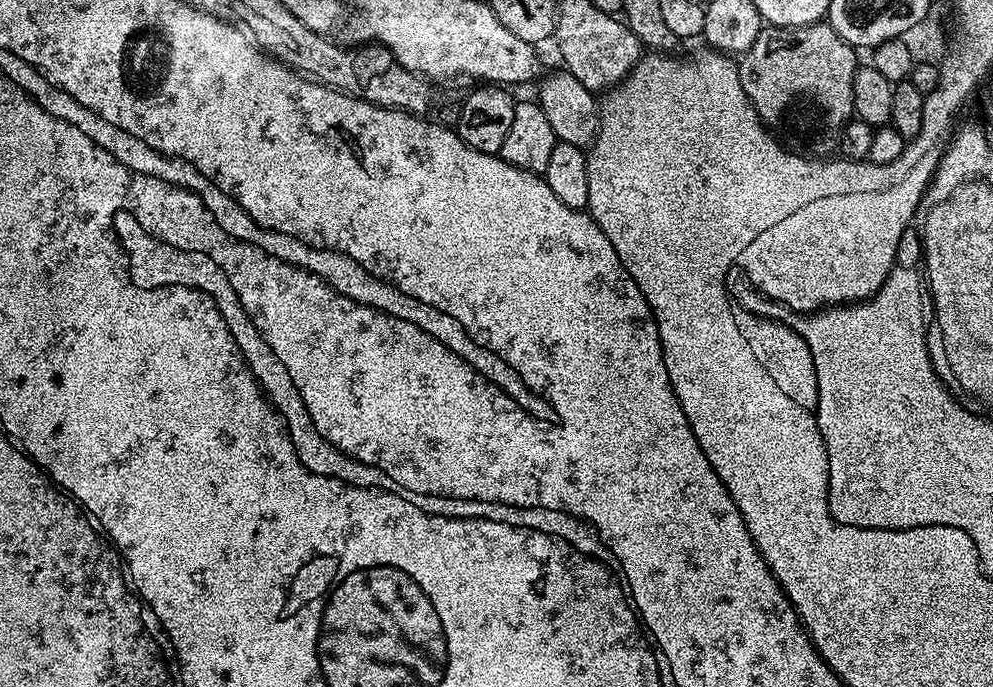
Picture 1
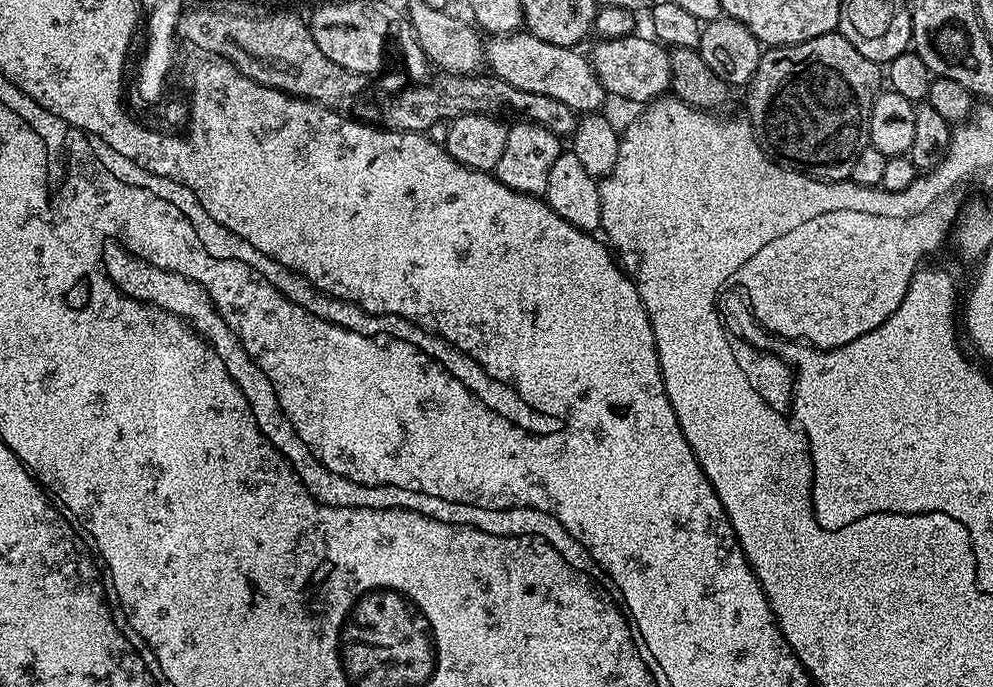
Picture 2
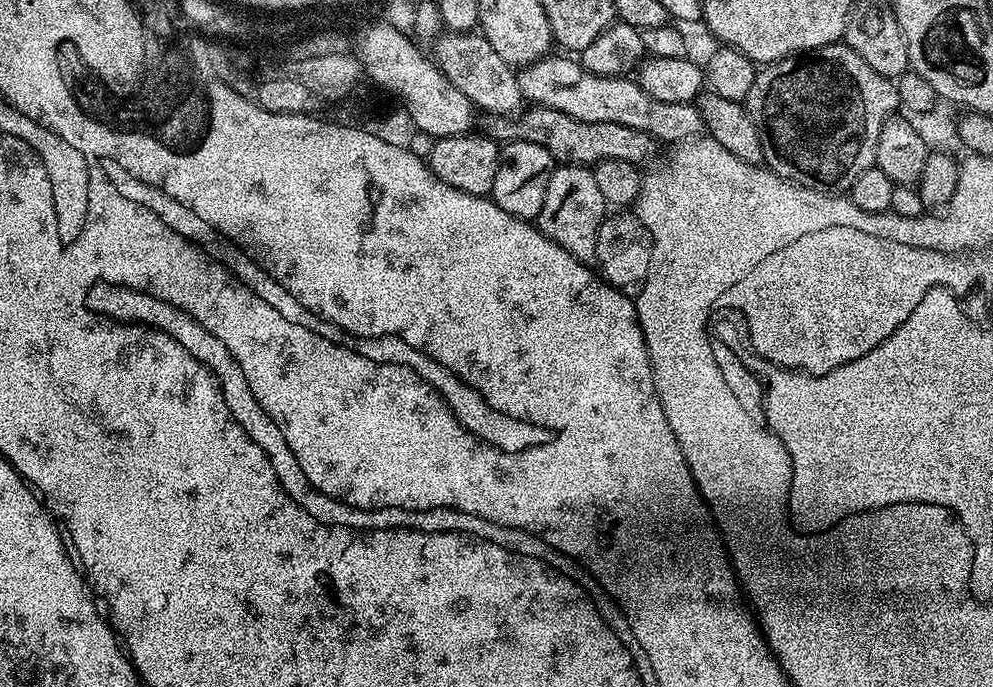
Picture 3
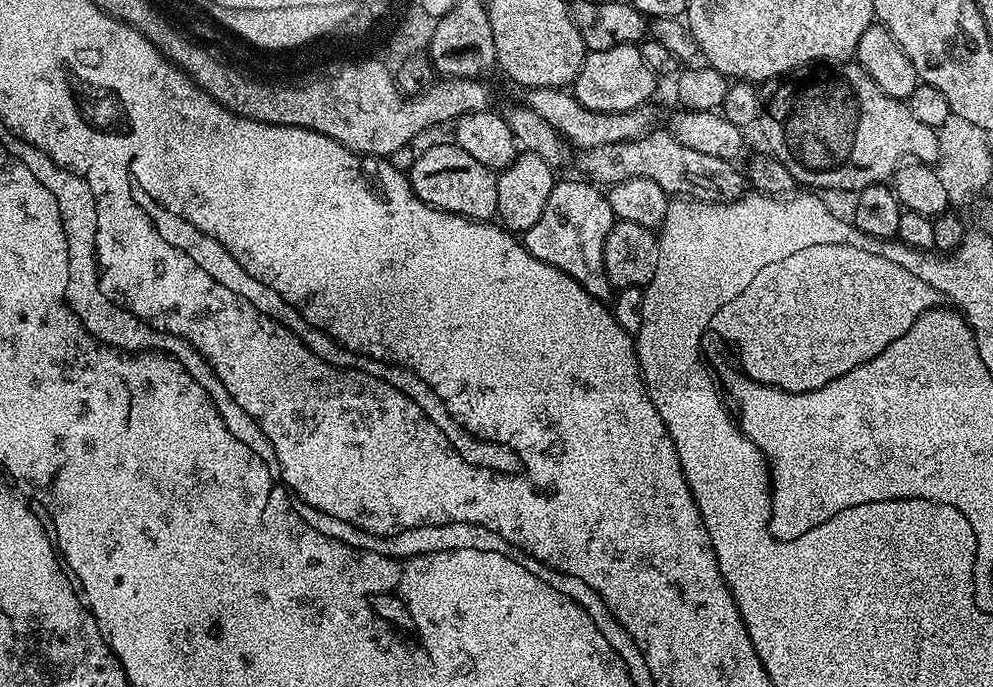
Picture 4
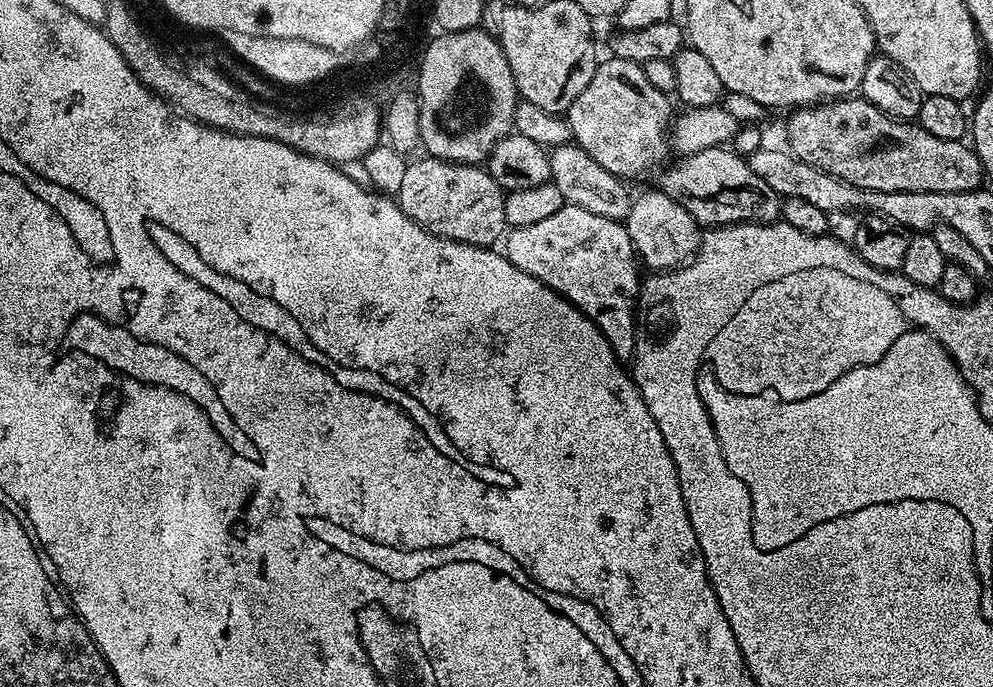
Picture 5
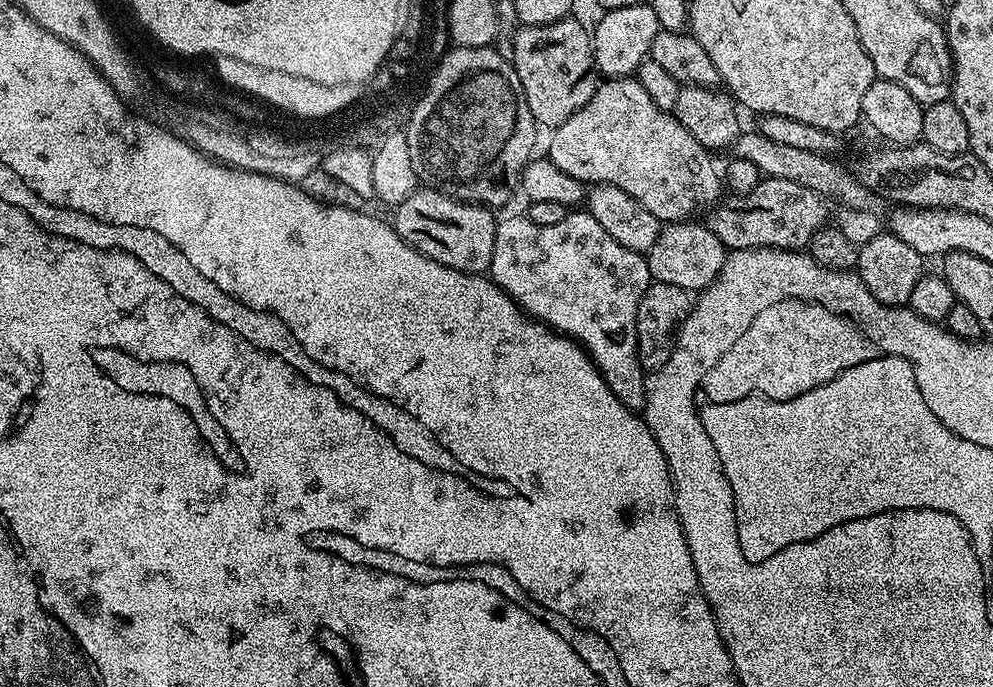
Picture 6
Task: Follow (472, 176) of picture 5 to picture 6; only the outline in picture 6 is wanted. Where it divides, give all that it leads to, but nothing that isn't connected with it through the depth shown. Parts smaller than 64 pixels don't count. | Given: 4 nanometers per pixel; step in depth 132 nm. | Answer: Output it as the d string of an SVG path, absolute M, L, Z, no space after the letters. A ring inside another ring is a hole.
M417 187L401 204L395 205L396 220L394 227L397 234L414 250L418 250L426 258L434 262L442 262L442 266L450 266L459 272L475 272L484 274L491 269L494 254L494 238L498 223L493 209L485 208L483 204L470 204L467 200L455 200L444 192L436 192L433 188Z

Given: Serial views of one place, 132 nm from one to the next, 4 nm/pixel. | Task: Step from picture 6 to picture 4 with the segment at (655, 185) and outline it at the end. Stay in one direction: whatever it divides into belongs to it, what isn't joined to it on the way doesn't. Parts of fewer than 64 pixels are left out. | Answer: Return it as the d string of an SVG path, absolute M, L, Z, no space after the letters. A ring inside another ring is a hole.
M635 44L610 46L610 50L588 52L585 55L580 73L571 85L573 96L595 112L632 112L638 107L647 105L658 84L658 78L646 66L639 47Z

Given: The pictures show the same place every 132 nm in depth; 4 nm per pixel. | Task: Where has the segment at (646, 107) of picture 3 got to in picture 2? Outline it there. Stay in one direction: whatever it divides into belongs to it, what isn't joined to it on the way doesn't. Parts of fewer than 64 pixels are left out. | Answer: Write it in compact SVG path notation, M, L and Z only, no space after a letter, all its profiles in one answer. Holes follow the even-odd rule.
M527 30L512 33L510 36L492 36L486 44L486 64L491 75L518 86L518 90L530 90L530 94L546 94L546 98L558 98L566 102L578 114L596 114L606 101L606 93L601 86L592 61L576 48L554 46L542 42L542 38Z

